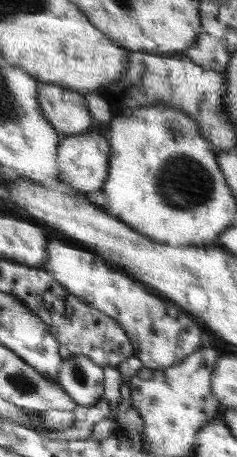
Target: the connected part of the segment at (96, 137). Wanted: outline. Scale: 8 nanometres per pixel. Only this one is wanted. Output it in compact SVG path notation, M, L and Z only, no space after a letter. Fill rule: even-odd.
M97 129L87 132L87 135L69 136L57 147L57 174L63 180L63 186L81 190L81 193L100 191L109 176L109 159L112 157L112 146L107 137Z

